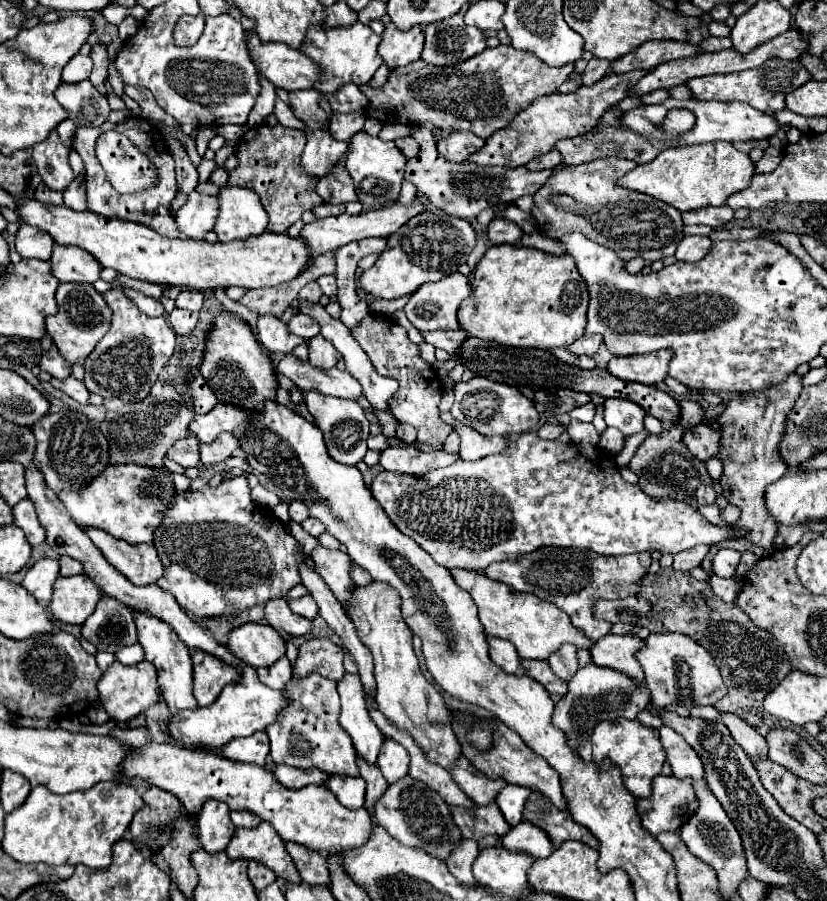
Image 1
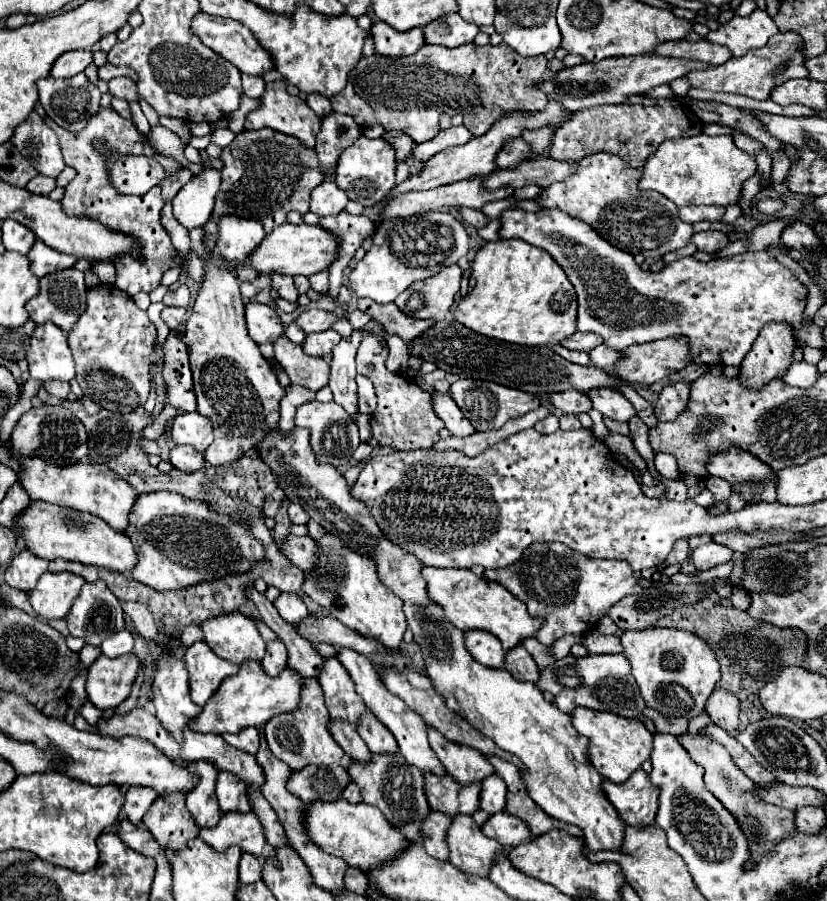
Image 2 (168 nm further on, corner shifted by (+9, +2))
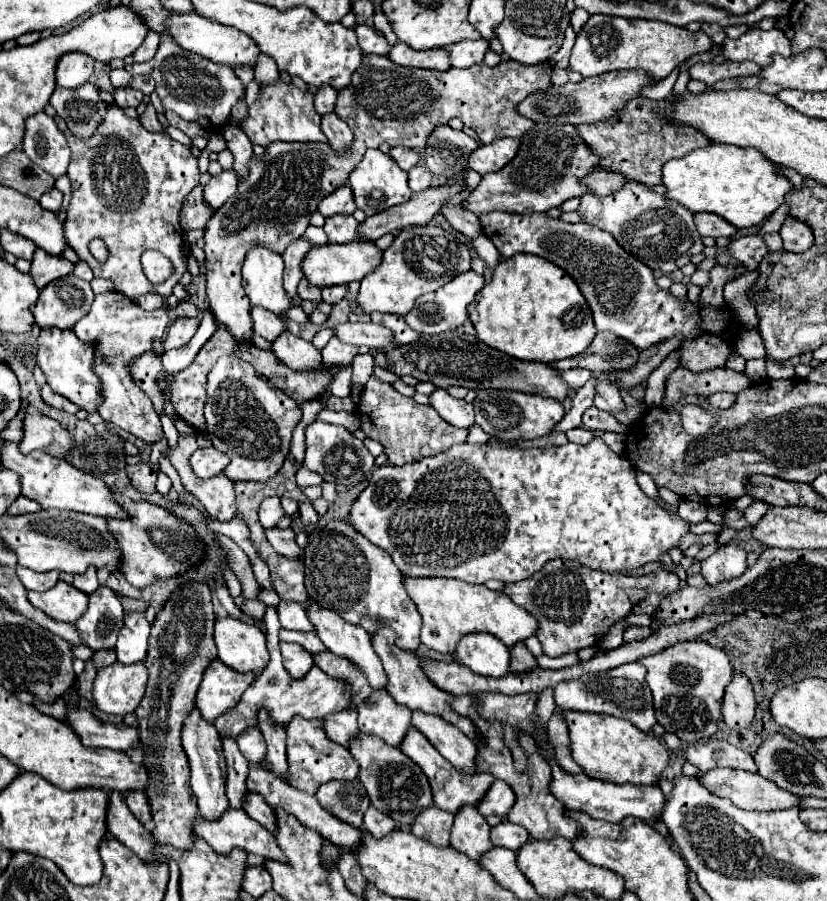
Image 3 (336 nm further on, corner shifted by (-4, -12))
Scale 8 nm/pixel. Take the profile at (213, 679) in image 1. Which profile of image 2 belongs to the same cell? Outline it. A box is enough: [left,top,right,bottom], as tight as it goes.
[183,642,239,706]

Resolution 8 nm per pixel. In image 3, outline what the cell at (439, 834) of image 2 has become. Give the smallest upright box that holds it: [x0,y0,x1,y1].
[410,806,454,846]

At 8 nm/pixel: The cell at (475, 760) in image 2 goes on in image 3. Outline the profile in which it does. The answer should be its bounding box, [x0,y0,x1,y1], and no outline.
[412,712,476,772]

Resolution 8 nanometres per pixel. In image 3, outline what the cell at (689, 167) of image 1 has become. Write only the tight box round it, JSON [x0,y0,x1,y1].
[662,144,792,228]

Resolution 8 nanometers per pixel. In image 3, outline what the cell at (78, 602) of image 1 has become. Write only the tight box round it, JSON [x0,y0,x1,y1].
[28,580,88,622]

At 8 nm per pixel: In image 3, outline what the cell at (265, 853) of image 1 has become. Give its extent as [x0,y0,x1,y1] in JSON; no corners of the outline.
[194,808,286,862]

